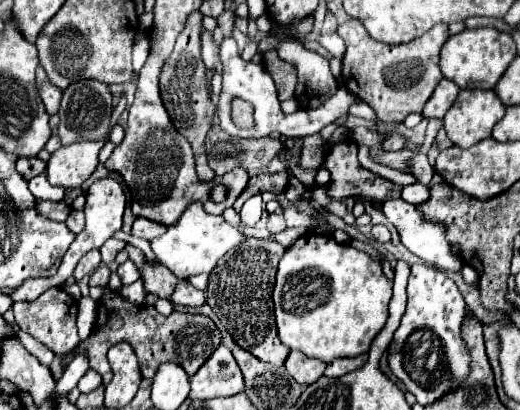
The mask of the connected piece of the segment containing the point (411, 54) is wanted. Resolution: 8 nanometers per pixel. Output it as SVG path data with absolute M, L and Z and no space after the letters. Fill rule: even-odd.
M348 20L346 24L338 26L338 34L346 44L346 54L342 58L344 86L350 92L354 92L360 100L370 104L378 120L384 124L400 124L408 114L422 112L434 88L444 78L438 66L438 56L440 48L450 36L446 24L436 24L424 36L398 46L386 46L382 42L374 42L362 30L362 24L354 20ZM350 80L354 80L358 88L354 88L354 84L348 84Z

